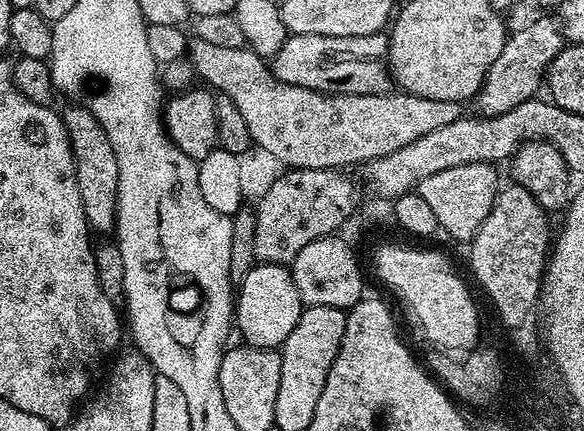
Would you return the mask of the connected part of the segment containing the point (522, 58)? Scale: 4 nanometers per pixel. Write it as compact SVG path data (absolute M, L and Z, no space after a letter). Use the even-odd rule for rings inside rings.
M555 16L552 17L540 17L537 21L528 21L521 29L516 29L513 33L511 30L507 34L502 51L498 54L498 59L490 63L490 71L478 94L479 112L483 116L502 115L518 107L518 103L533 100L539 94L536 93L539 89L541 92L546 81L548 64L566 44L561 22Z

